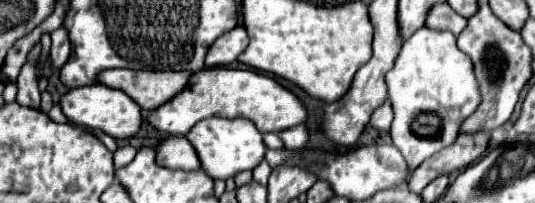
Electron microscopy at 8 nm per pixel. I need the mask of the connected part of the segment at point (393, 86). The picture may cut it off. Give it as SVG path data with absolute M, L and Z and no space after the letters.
M427 26L415 30L415 34L403 42L385 82L395 112L391 138L405 162L409 162L409 170L417 168L441 148L453 144L459 136L459 124L473 114L481 102L471 58L457 48L451 32L439 32Z

